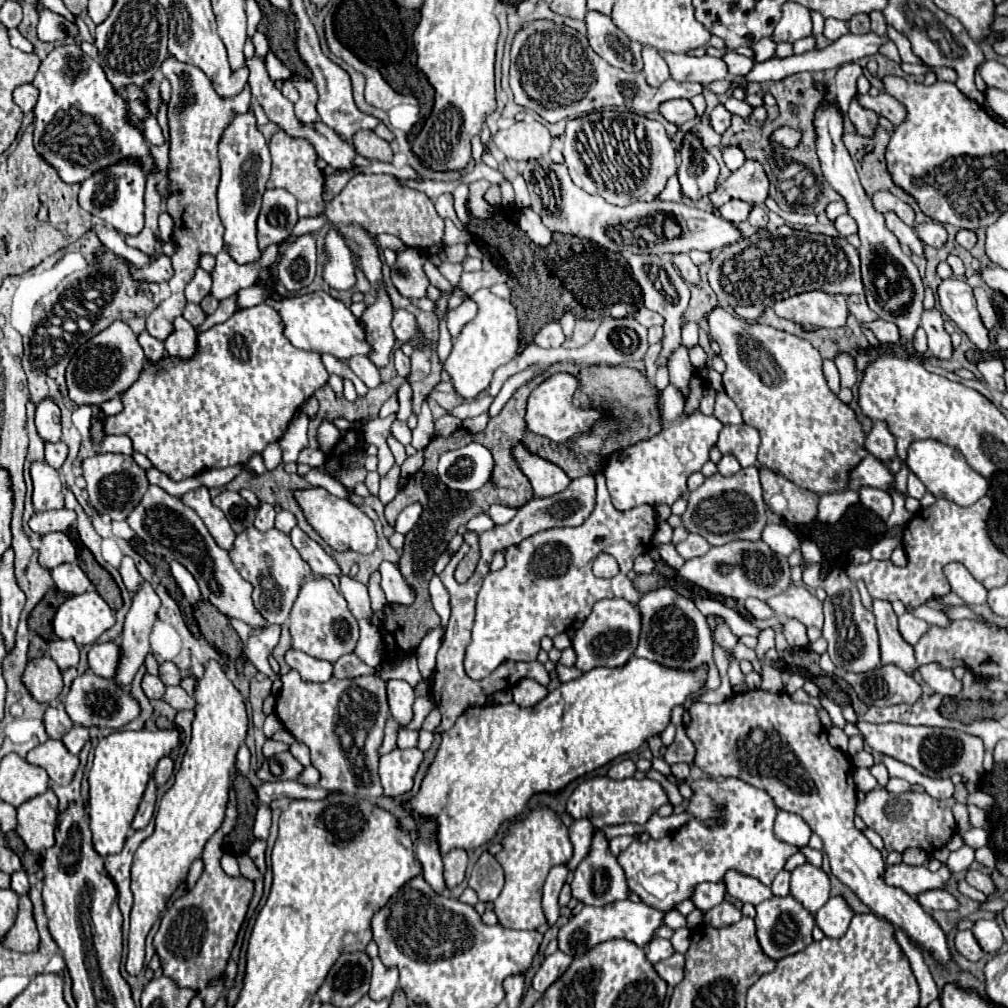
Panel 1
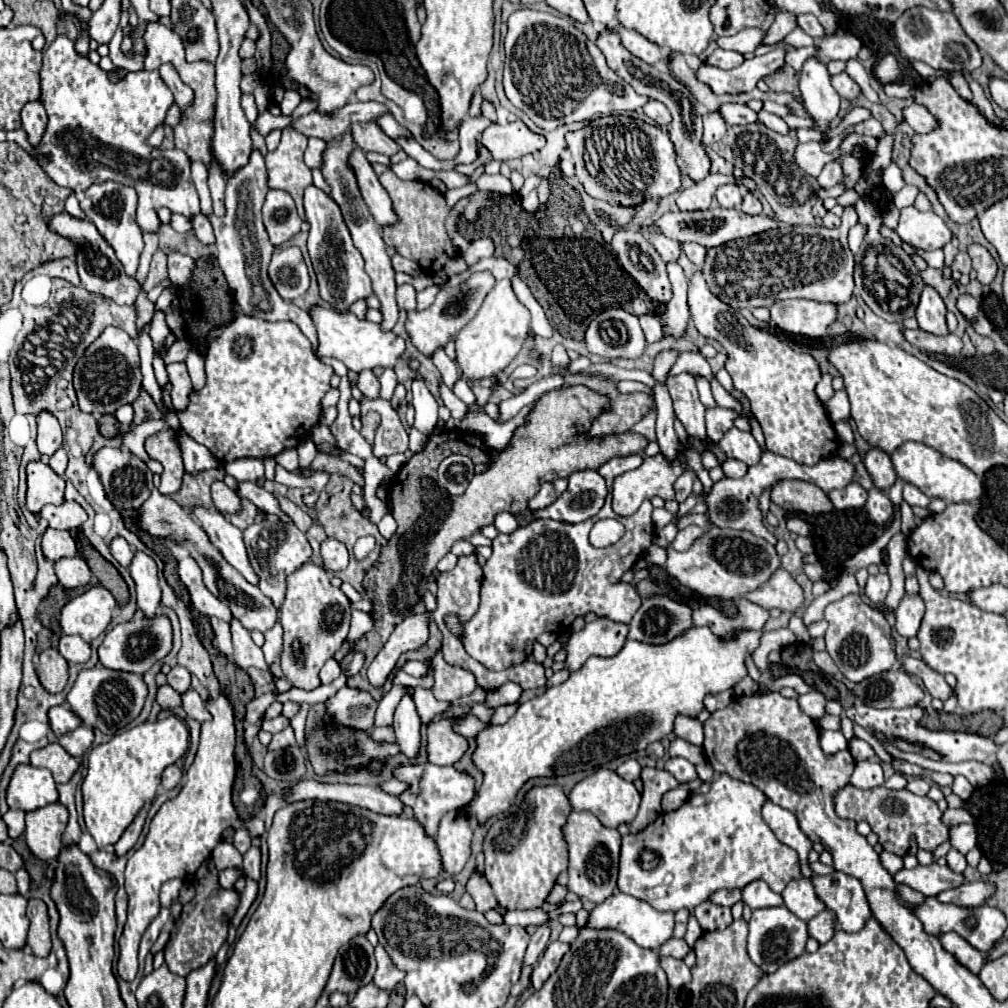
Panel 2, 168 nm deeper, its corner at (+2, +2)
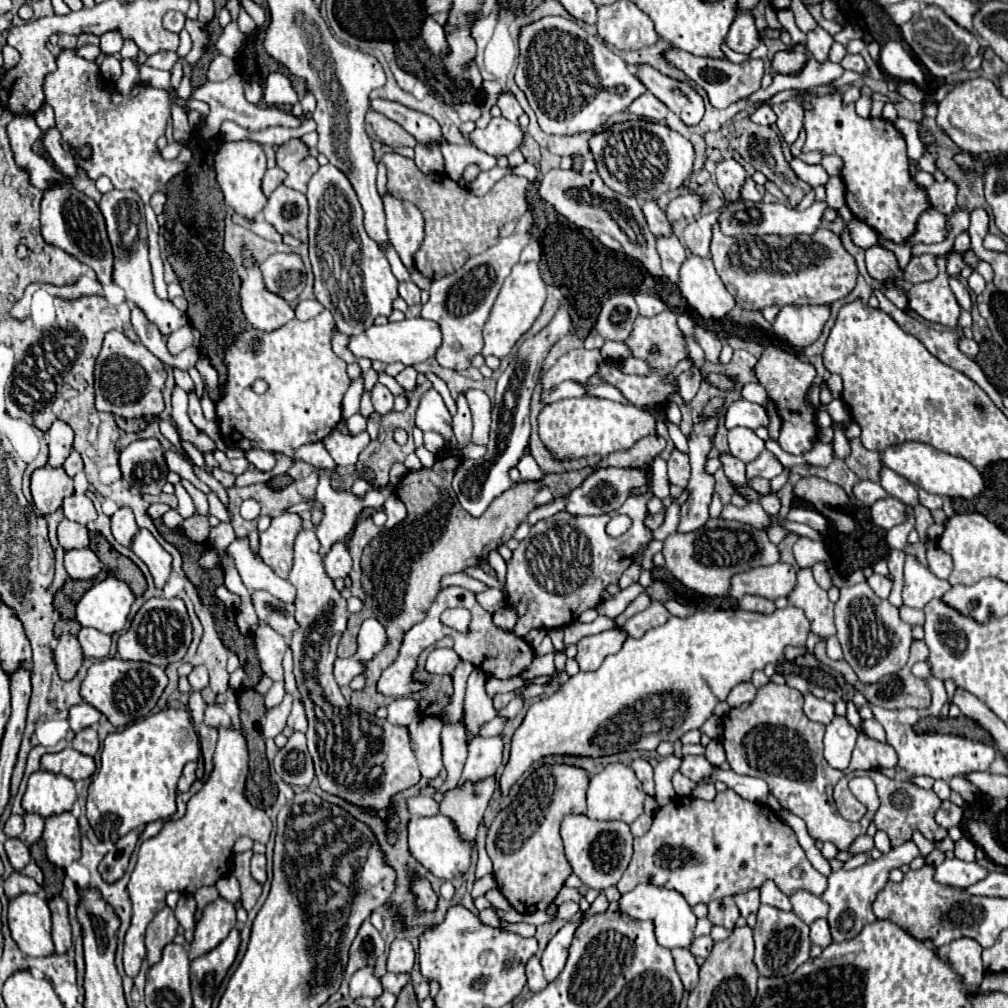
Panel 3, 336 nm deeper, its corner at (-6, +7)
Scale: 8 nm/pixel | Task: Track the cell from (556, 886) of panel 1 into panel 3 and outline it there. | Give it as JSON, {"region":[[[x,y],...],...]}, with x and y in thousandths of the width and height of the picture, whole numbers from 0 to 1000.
{"region":[[[529,948],[523,954],[523,978],[527,984],[537,984],[543,978],[543,972],[541,972],[539,960],[537,960],[537,952],[533,948]]]}

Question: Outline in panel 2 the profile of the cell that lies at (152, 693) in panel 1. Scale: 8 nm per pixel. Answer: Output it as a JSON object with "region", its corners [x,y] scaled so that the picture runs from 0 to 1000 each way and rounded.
{"region":[[[162,680],[156,686],[156,697],[162,703],[176,703],[176,701],[180,701],[180,689],[174,684],[170,684],[168,680]]]}

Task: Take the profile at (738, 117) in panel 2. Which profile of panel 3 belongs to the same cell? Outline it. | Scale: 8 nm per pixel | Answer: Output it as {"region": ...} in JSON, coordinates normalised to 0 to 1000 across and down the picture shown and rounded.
{"region":[[[753,103],[753,105],[749,107],[749,111],[747,111],[743,117],[745,117],[747,121],[751,121],[751,123],[759,123],[759,125],[769,123],[769,119],[771,119],[771,115],[769,115],[769,111],[765,109],[763,103]]]}

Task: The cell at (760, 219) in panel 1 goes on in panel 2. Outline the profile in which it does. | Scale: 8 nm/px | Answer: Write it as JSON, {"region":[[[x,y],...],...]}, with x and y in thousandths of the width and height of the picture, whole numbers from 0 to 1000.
{"region":[[[739,189],[739,191],[737,191],[735,207],[737,207],[739,211],[743,211],[743,213],[751,213],[751,211],[755,211],[755,199],[751,197],[751,193],[749,193],[749,191]]]}

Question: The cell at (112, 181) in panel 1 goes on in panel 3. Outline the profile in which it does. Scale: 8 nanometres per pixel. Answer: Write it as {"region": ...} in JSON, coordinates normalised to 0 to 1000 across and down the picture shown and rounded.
{"region":[[[110,188],[100,194],[98,208],[106,220],[106,232],[114,250],[114,282],[124,288],[126,300],[138,304],[144,313],[162,329],[170,331],[172,327],[184,321],[184,312],[178,310],[170,300],[156,296],[150,278],[150,264],[146,254],[146,226],[144,226],[144,202],[140,200],[134,188]]]}

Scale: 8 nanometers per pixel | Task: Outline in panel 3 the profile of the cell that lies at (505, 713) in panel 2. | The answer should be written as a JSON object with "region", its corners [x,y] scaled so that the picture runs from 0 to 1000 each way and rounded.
{"region":[[[471,663],[463,675],[461,710],[463,710],[463,734],[467,734],[473,728],[473,722],[477,718],[493,710],[489,694],[481,687],[481,667],[475,667],[475,663]]]}

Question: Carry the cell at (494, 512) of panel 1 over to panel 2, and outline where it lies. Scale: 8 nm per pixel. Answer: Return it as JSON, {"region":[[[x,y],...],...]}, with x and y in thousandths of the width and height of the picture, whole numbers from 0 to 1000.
{"region":[[[495,509],[495,511],[491,513],[491,523],[493,523],[495,529],[507,531],[507,529],[513,525],[513,517],[511,517],[511,513],[509,513],[507,509]]]}

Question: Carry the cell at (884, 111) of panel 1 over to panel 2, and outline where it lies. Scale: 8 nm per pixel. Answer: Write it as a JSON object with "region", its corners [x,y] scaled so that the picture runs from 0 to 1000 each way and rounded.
{"region":[[[904,102],[904,104],[896,110],[896,118],[898,118],[910,132],[922,132],[924,128],[928,128],[928,124],[932,124],[930,116],[926,116],[920,106],[910,104],[910,102]]]}

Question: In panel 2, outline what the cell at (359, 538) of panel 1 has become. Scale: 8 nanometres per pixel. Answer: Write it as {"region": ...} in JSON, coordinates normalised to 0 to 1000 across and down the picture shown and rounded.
{"region":[[[322,535],[318,539],[318,555],[320,555],[320,563],[326,568],[334,568],[334,566],[340,566],[344,563],[346,551],[344,551],[344,545],[338,537]]]}

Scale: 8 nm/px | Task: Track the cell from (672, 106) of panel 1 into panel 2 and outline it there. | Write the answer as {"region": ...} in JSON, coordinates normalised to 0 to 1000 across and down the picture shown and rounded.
{"region":[[[642,100],[642,104],[638,104],[638,108],[636,108],[642,116],[646,116],[652,124],[664,124],[666,122],[666,114],[664,114],[664,110],[662,110],[662,106],[658,104],[658,102],[654,102],[654,100]]]}

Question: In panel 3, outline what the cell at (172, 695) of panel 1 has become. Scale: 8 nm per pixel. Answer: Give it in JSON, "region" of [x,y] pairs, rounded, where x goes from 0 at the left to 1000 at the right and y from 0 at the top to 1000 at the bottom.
{"region":[[[205,698],[203,702],[203,718],[205,720],[229,720],[229,712],[223,708],[223,704],[215,698]]]}

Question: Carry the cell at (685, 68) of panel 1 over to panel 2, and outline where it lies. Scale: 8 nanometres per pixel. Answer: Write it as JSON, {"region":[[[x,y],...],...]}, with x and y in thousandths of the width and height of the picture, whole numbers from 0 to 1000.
{"region":[[[709,49],[709,53],[701,59],[703,64],[709,64],[713,68],[727,68],[737,63],[737,55],[731,51],[719,51],[719,49]]]}

